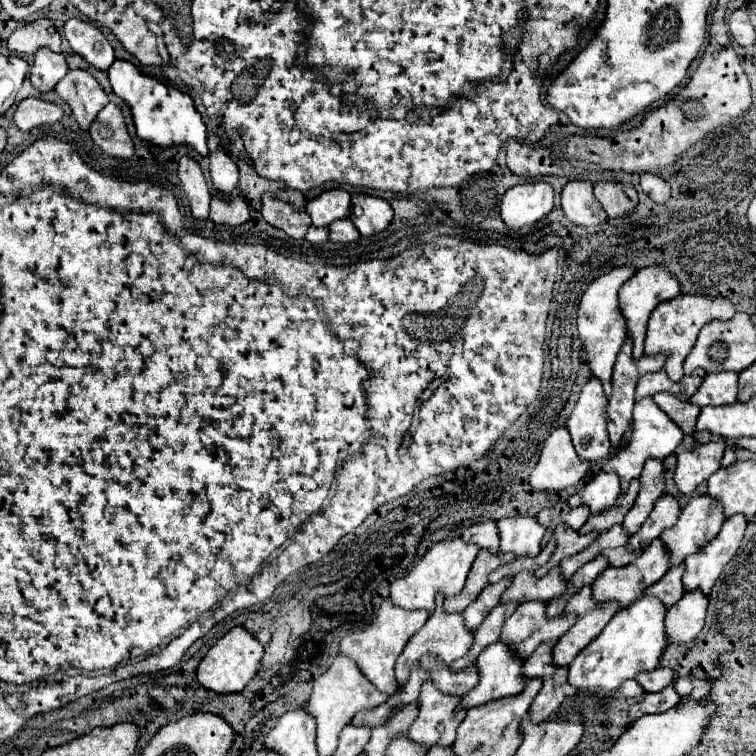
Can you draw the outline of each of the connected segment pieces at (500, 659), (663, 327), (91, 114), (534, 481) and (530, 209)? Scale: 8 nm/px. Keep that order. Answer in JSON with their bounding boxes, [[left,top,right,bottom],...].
[[462,642,524,708],[644,294,734,382],[56,70,108,130],[530,428,590,490],[500,182,554,230]]

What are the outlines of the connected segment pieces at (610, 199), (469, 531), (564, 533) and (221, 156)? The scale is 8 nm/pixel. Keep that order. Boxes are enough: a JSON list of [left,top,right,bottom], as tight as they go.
[[594,182,638,218],[462,520,500,554],[534,524,598,578],[208,146,238,194]]

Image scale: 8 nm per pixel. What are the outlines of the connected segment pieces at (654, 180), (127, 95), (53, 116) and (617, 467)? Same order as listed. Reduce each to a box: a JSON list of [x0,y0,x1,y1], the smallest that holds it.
[[640,172,670,204],[108,60,208,156],[14,98,62,130],[602,398,684,492]]

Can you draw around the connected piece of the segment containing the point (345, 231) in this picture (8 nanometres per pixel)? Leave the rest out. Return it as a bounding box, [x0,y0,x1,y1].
[330,218,360,244]

